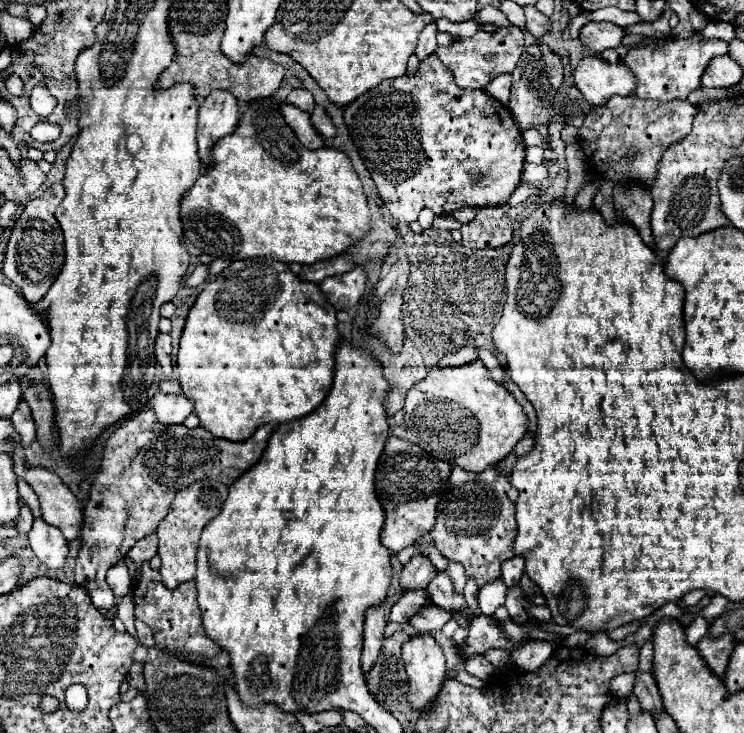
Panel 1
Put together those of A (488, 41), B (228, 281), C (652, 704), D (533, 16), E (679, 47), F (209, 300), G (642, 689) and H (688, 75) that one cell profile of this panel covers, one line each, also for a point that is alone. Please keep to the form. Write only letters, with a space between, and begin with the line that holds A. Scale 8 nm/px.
A
B F
C G
D
E H

